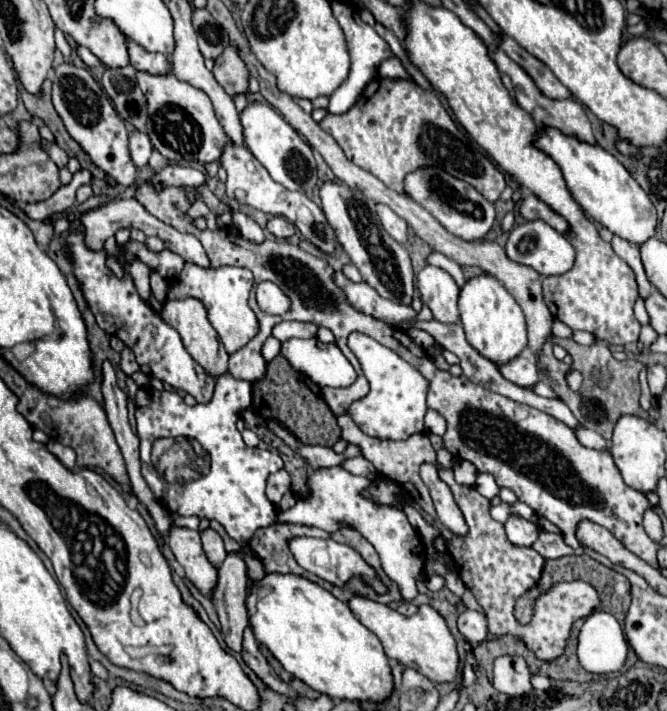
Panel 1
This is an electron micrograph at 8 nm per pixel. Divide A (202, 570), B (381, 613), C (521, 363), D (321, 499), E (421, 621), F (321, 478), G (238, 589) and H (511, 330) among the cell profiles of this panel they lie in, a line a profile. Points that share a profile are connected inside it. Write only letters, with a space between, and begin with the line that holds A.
A
B E
C
D F
G
H

